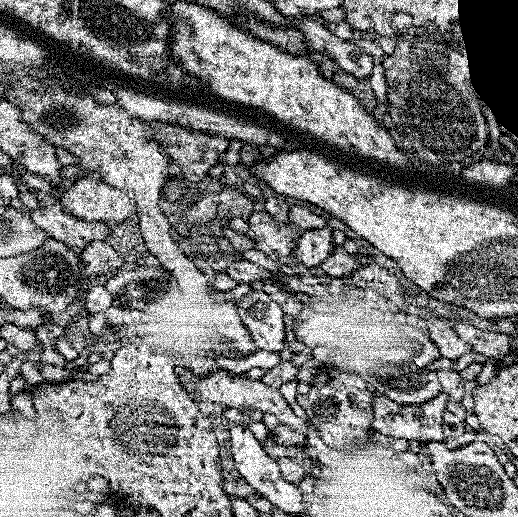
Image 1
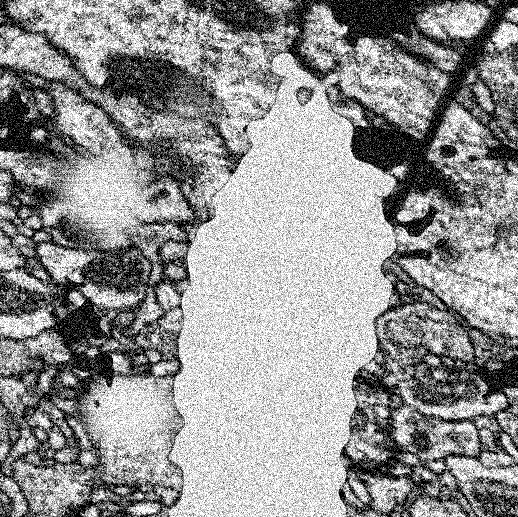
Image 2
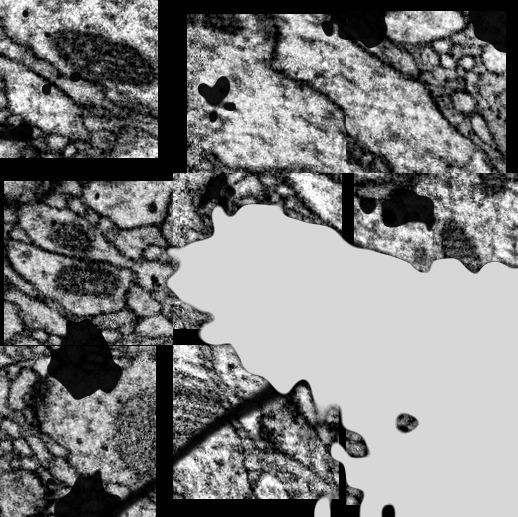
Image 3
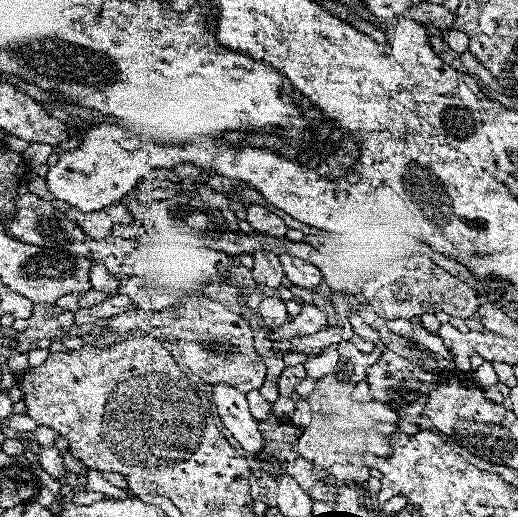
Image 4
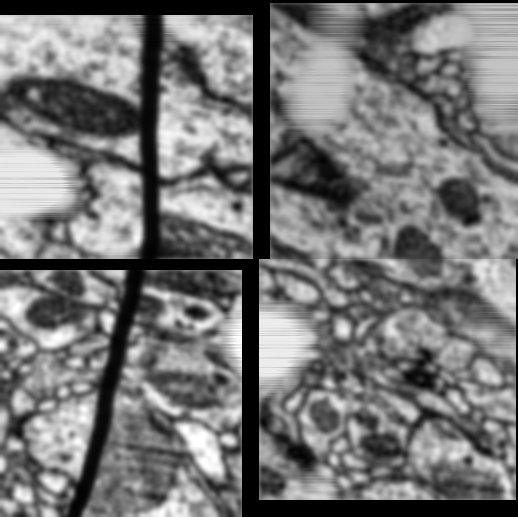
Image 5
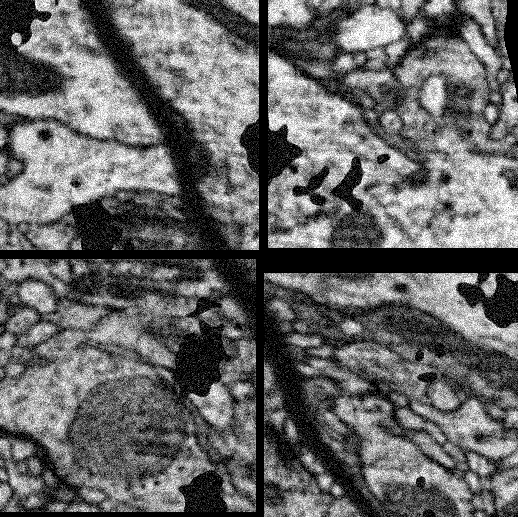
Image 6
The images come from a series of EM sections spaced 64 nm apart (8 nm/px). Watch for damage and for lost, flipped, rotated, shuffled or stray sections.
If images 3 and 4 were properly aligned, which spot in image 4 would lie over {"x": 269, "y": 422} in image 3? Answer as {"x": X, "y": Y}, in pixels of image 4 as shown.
{"x": 275, "y": 452}

